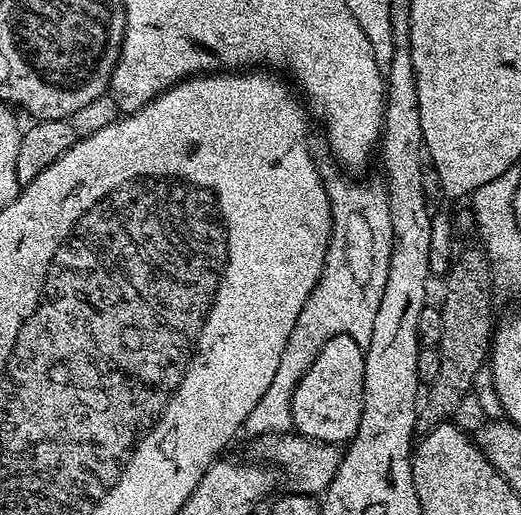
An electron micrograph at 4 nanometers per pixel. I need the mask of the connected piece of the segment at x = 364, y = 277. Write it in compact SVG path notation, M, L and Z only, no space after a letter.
M319 165L320 180L330 197L330 211L332 212L332 225L330 225L330 243L326 249L326 259L322 265L322 275L312 288L304 308L300 308L300 316L288 336L288 344L284 344L284 352L280 352L280 365L276 368L275 376L268 386L268 391L257 401L256 407L252 408L245 420L243 429L245 433L260 437L263 434L284 433L291 429L292 422L292 396L296 384L304 376L312 361L318 355L318 349L329 338L337 334L352 336L363 347L372 340L372 324L376 321L376 311L380 308L380 296L384 296L384 288L388 284L388 268L392 256L392 244L394 233L392 232L392 216L388 212L388 200L386 199L386 187L374 182L350 183L345 178L337 165Z

